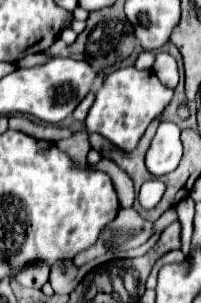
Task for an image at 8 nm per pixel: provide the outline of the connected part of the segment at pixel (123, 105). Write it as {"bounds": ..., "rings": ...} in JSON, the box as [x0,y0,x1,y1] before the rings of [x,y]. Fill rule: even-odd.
{"bounds":[85,67,173,151],"rings":[[[123,67],[109,73],[95,93],[95,101],[85,119],[89,133],[99,133],[123,151],[133,151],[143,137],[147,125],[165,111],[173,99],[173,89],[165,87],[153,71],[137,71]]]}

